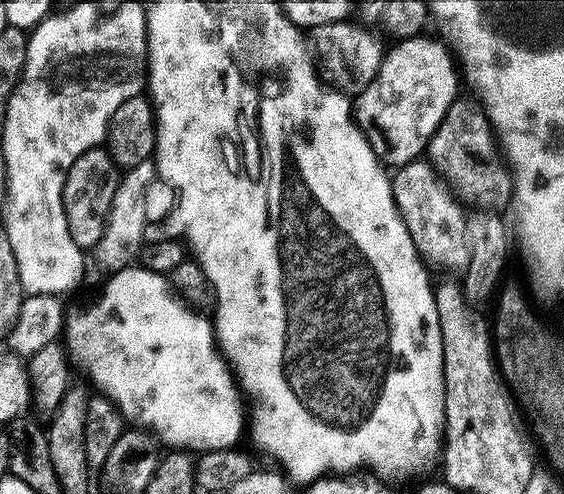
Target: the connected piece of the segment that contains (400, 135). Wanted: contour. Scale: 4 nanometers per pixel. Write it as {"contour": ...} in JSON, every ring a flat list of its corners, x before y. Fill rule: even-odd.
{"contour":[[420,34,411,37,409,40,400,40,392,43,391,49,387,52,387,57,379,64,379,72,377,68,377,74,372,75,371,79,366,84,362,85,361,91,363,92,359,96,359,101,356,99,353,104,353,119,358,124,360,130,365,133,369,146,375,151,376,156,380,157,382,163,387,166,398,166,400,164,409,164,412,160,416,159,426,149,427,139,433,134,433,130,437,128,441,122,441,118,449,110,451,103,457,99,457,92,455,92,455,76,457,80,457,72,453,67,453,56,449,51,446,43,440,42,438,39,426,40,426,35]]}

